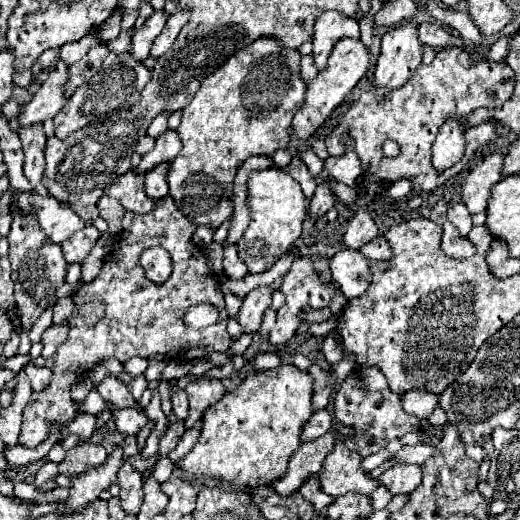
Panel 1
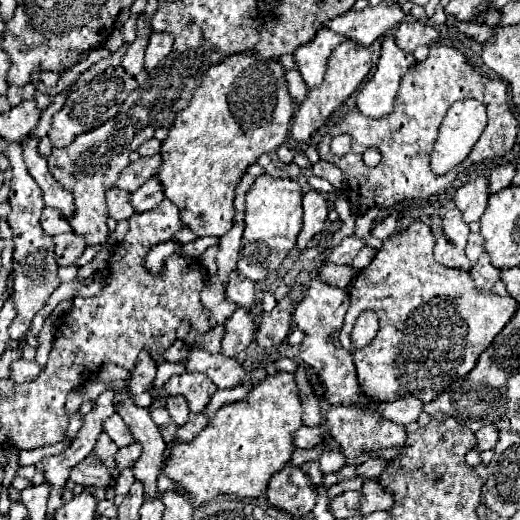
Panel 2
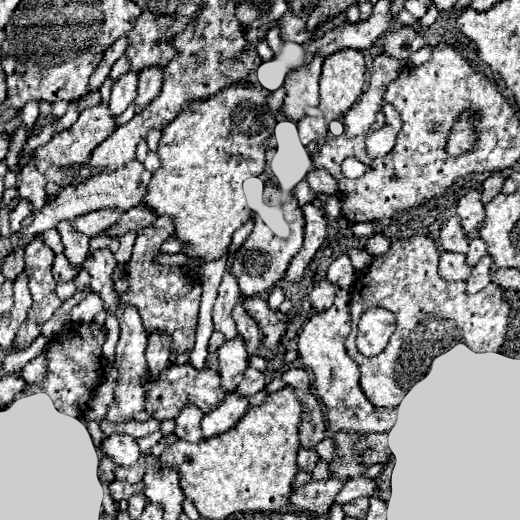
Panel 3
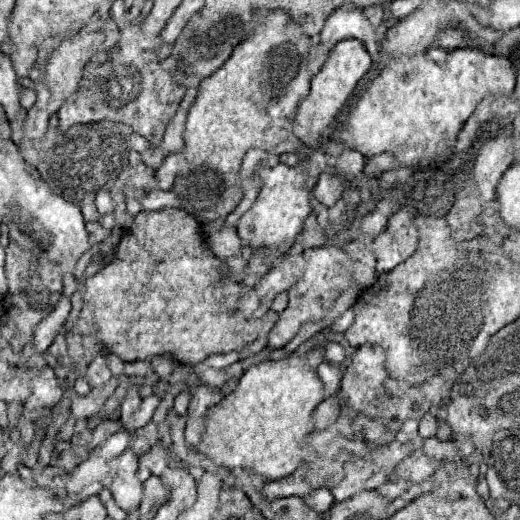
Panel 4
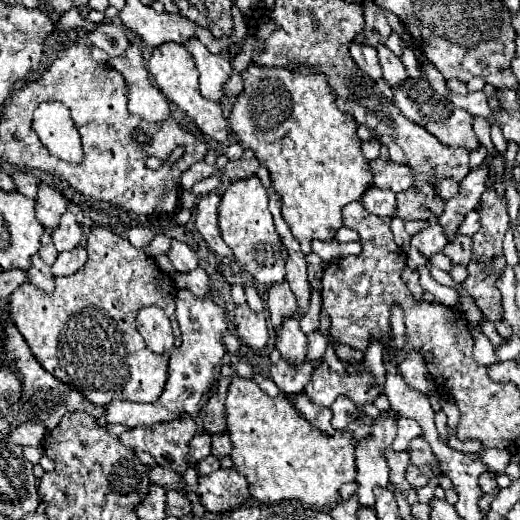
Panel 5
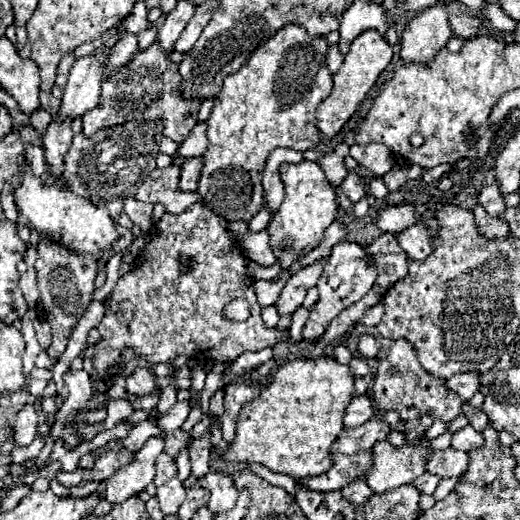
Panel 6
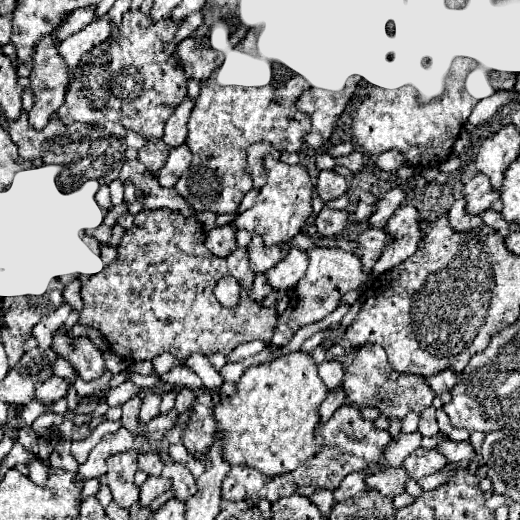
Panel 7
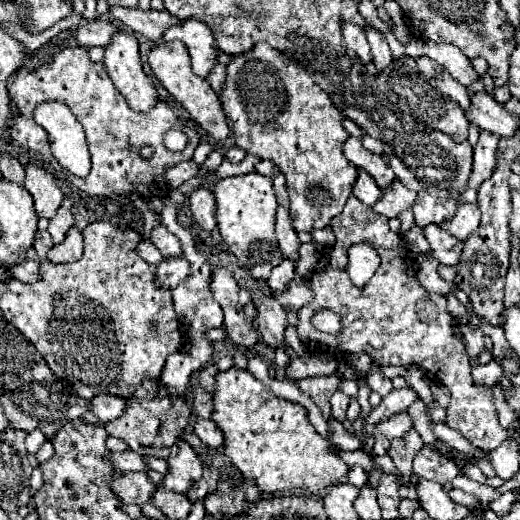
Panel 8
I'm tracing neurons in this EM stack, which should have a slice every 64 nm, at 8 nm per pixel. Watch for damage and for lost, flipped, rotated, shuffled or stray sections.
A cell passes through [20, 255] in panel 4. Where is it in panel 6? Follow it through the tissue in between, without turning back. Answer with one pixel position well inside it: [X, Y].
[67, 281]

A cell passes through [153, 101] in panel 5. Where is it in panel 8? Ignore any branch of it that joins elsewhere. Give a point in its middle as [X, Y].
[121, 59]

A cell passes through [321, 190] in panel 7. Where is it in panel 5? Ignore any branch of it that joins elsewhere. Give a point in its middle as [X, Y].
[206, 209]

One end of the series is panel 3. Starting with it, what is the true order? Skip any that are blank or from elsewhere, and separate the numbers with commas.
3, 5, 2, 8, 1, 6, 4, 7

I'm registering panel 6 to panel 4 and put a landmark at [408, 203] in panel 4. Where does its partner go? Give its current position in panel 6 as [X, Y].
[436, 193]

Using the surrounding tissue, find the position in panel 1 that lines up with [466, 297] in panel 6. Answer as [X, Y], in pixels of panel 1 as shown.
[434, 308]

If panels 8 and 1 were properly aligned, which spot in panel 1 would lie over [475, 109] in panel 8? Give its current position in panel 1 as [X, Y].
[44, 109]

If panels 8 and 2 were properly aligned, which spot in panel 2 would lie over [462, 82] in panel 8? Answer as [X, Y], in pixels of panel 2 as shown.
[57, 82]

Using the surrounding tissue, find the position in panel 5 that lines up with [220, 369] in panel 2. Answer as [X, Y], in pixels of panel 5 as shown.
[299, 369]

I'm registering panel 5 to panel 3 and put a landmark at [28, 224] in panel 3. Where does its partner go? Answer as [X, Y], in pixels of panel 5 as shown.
[496, 208]

